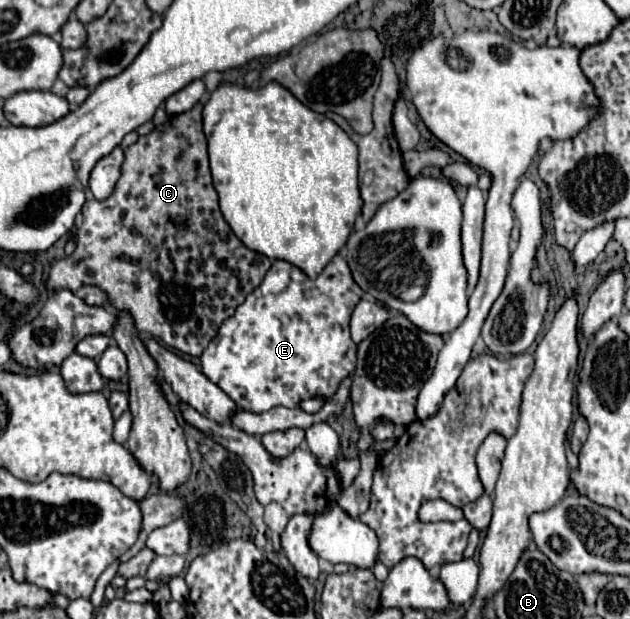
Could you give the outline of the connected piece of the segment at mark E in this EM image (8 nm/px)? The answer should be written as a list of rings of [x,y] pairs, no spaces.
[[[335,255],[317,279],[309,279],[301,269],[287,261],[273,261],[271,269],[263,277],[261,285],[247,295],[247,299],[235,309],[235,315],[229,317],[213,341],[201,355],[203,373],[219,385],[241,409],[251,413],[263,413],[271,407],[297,407],[303,399],[331,397],[339,381],[353,373],[357,345],[349,335],[349,317],[355,305],[361,301],[361,287],[353,281],[347,261],[341,255]]]

